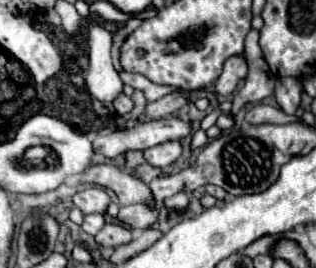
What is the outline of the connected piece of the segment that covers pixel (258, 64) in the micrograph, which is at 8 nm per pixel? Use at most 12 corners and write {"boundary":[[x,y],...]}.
{"boundary":[[259,32],[245,38],[249,74],[235,94],[231,113],[249,102],[273,94],[275,78],[269,76],[259,48]]}

